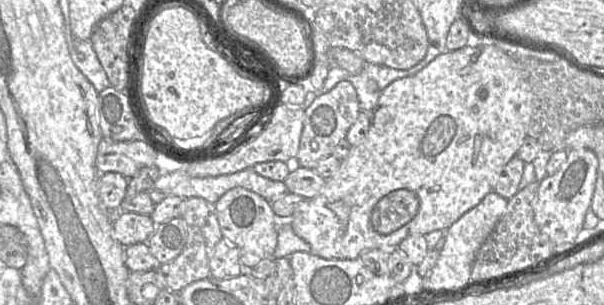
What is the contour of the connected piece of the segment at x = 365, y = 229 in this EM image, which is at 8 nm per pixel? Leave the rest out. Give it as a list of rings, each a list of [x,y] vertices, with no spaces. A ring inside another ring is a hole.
[[[490,44],[465,45],[435,57],[416,74],[397,79],[381,93],[377,105],[371,112],[371,124],[364,141],[351,146],[349,154],[341,160],[337,173],[325,183],[319,194],[300,202],[290,218],[294,232],[305,240],[314,253],[324,259],[355,260],[365,251],[381,249],[391,254],[407,237],[424,236],[435,230],[448,230],[462,215],[478,205],[491,191],[507,163],[517,155],[527,131],[532,115],[532,93],[523,71],[518,67],[518,59],[513,59],[498,47]]]

